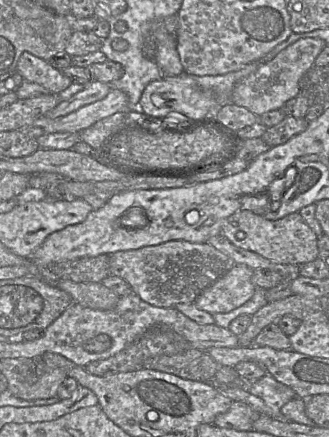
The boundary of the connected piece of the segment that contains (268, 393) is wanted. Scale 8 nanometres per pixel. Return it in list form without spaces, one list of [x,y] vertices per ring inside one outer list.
[[[270,374],[251,382],[248,392],[260,397],[279,417],[275,419],[284,419],[283,415],[280,416],[282,407],[297,397],[293,389],[276,381]]]

